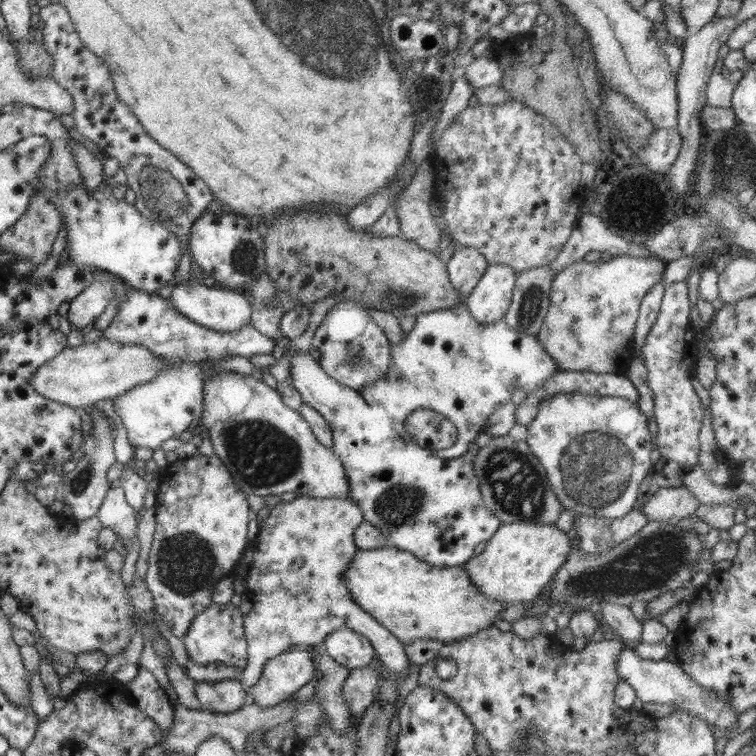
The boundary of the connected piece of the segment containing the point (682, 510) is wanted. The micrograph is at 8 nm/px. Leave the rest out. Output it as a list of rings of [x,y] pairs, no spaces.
[[[686,485],[669,486],[658,490],[641,511],[650,521],[662,520],[678,524],[682,518],[691,518],[699,507],[699,500]]]

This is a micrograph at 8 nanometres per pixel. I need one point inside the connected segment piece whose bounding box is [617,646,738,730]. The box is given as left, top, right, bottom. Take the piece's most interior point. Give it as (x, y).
(665, 682)

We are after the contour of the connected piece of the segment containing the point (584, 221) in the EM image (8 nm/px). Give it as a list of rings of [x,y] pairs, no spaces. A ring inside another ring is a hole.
[[[588,212],[579,217],[577,227],[566,241],[560,254],[551,262],[551,270],[556,274],[564,266],[584,258],[588,252],[609,252],[613,256],[628,255],[636,258],[660,259],[642,244],[628,242],[613,234],[599,215]]]

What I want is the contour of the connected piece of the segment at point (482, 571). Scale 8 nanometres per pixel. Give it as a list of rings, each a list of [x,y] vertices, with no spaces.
[[[532,520],[501,524],[487,540],[486,548],[465,562],[463,567],[478,591],[490,601],[526,604],[541,594],[542,588],[565,563],[567,554],[572,550],[571,542],[566,532],[555,524]]]

